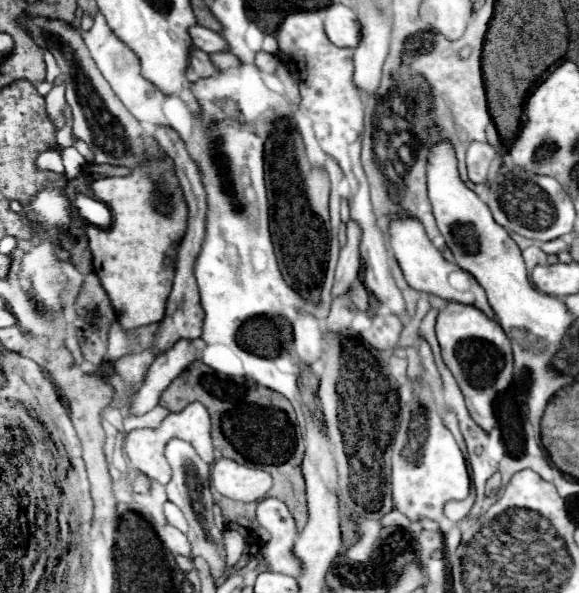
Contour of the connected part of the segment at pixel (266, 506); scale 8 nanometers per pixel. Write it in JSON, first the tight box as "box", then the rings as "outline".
{"box":[244,499,302,577],"outline":[[[264,499],[258,505],[258,513],[256,515],[258,515],[260,525],[264,525],[264,529],[268,529],[270,541],[264,543],[262,547],[258,547],[258,551],[254,551],[254,553],[248,555],[248,561],[246,561],[244,569],[262,567],[262,569],[268,569],[268,571],[274,571],[274,573],[292,575],[292,577],[300,575],[302,573],[302,561],[294,555],[294,541],[298,537],[298,529],[296,529],[296,521],[290,515],[288,507],[282,501],[278,501],[278,499]]]}

